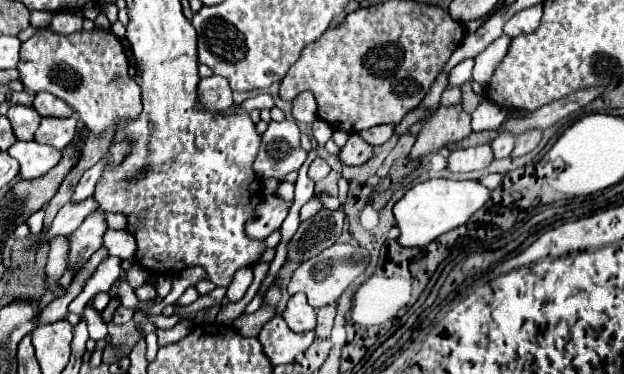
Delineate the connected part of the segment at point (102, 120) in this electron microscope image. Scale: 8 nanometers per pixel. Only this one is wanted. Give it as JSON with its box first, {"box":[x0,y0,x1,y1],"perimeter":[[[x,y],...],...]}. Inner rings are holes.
{"box":[18,29,142,135],"perimeter":[[[40,29],[38,35],[22,43],[18,71],[26,91],[48,91],[56,95],[78,113],[80,121],[94,135],[102,135],[108,127],[118,129],[142,111],[142,91],[128,75],[124,47],[114,33],[104,29],[72,35],[56,35],[50,29]]]}

